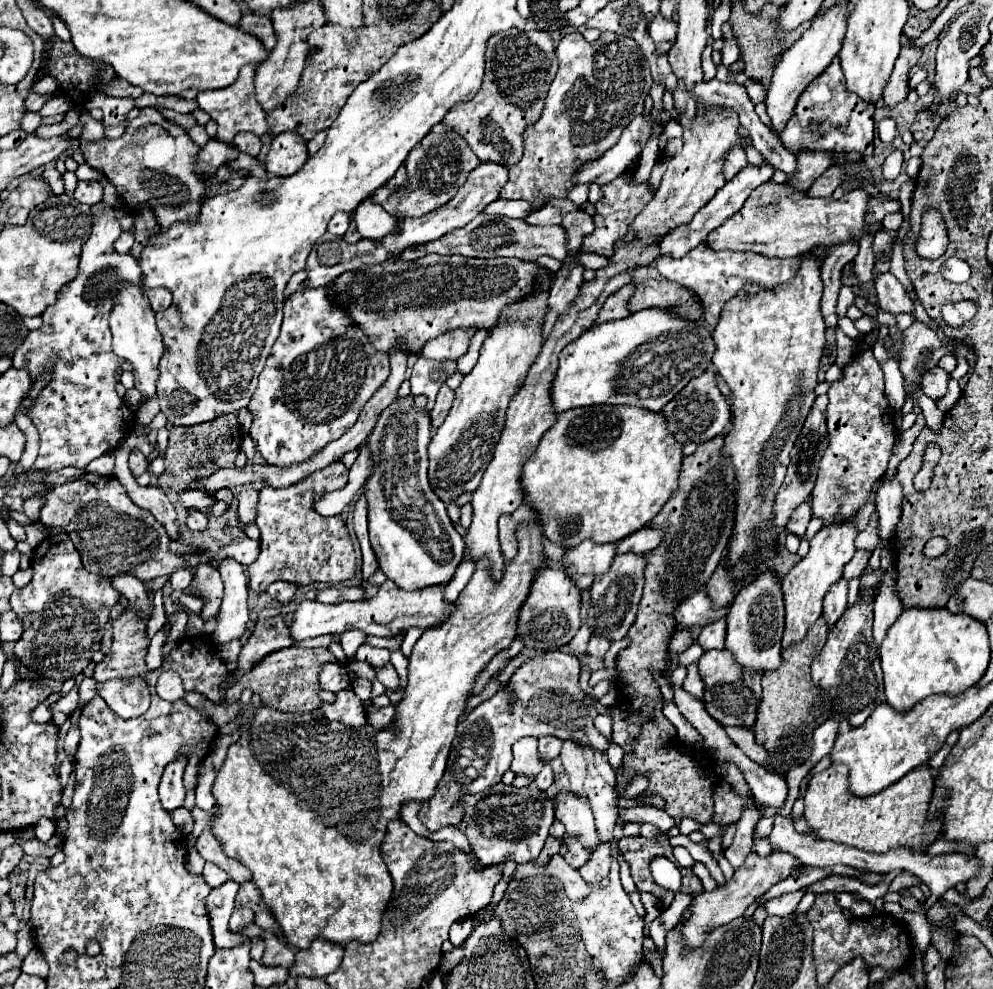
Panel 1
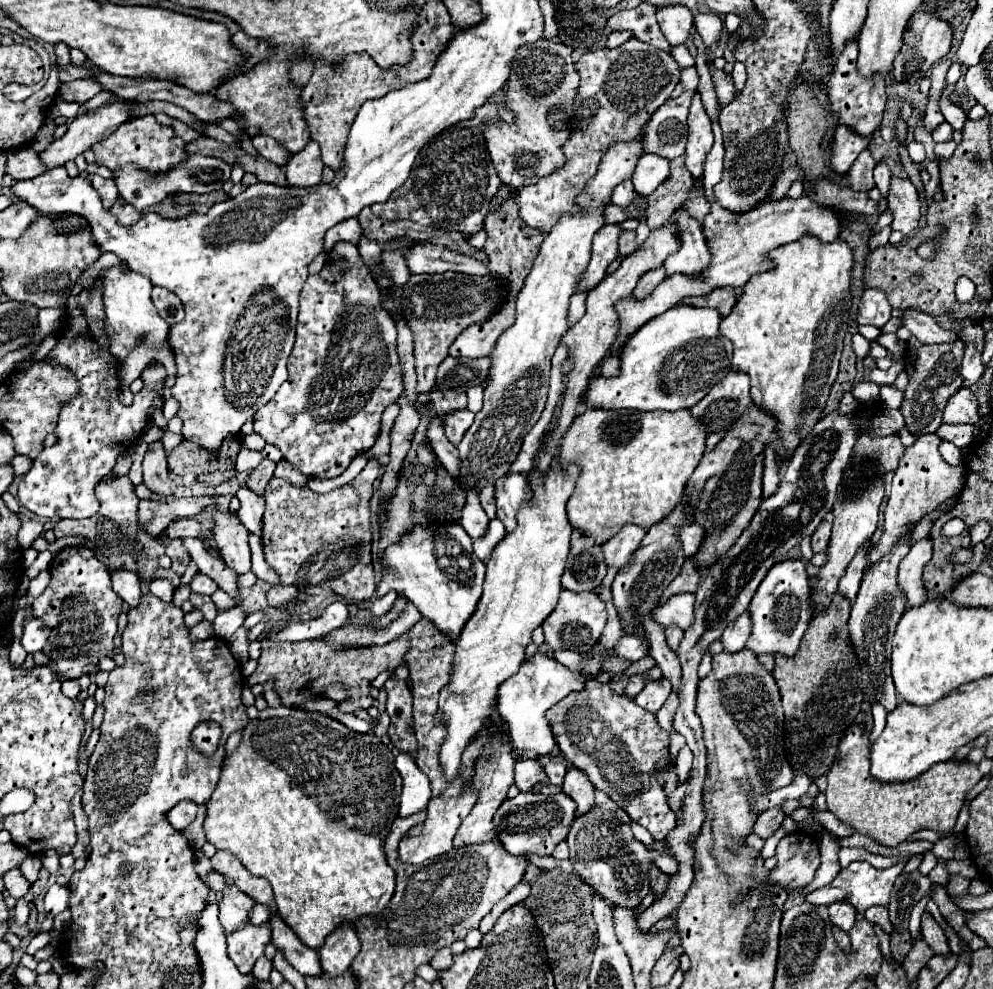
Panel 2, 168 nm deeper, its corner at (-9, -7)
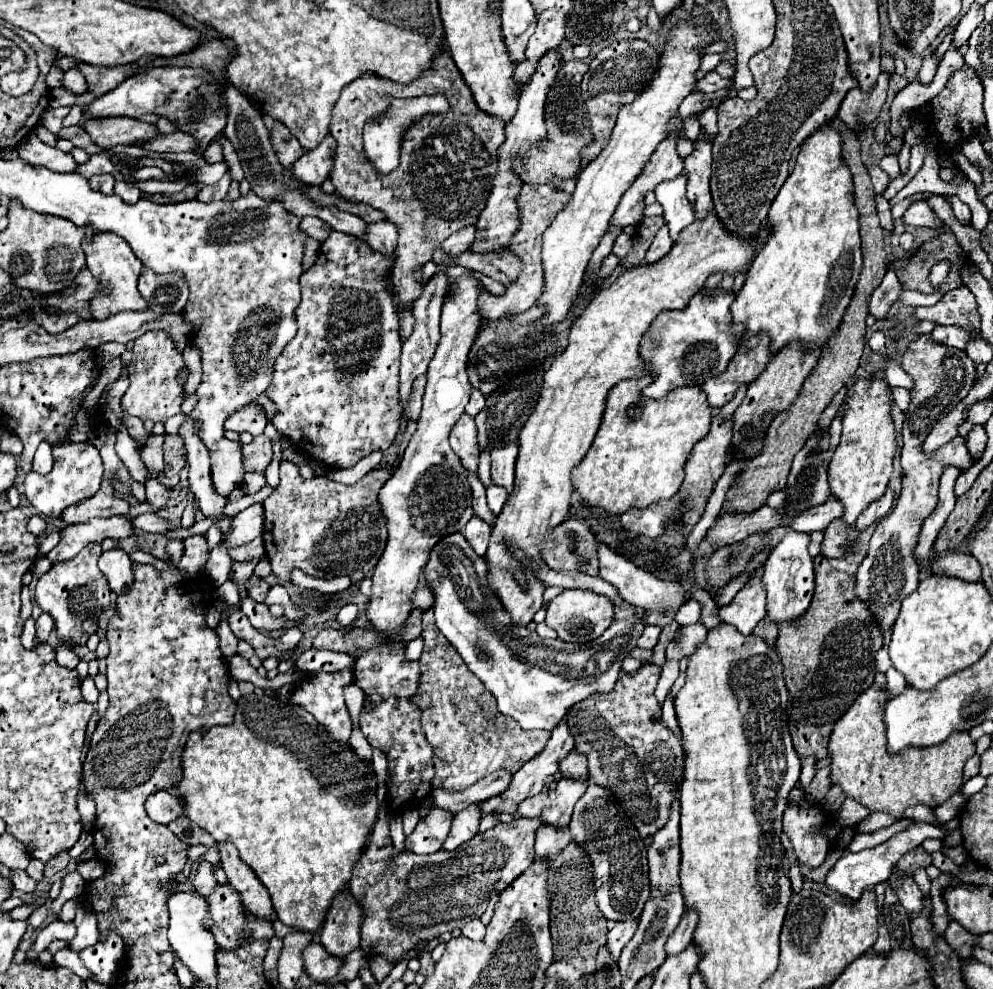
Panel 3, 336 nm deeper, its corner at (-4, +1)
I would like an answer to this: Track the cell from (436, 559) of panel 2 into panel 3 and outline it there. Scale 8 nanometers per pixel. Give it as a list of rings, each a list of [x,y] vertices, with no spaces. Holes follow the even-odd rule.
[[[460,532],[444,536],[430,550],[424,576],[428,580],[428,588],[434,594],[432,610],[438,630],[458,650],[468,668],[482,680],[486,690],[492,692],[498,704],[498,712],[514,718],[522,726],[522,730],[554,730],[566,714],[568,706],[584,700],[588,694],[612,690],[614,682],[618,680],[622,660],[628,656],[628,648],[632,650],[636,646],[636,638],[646,626],[642,618],[644,614],[636,612],[626,620],[614,622],[600,638],[588,644],[566,644],[560,638],[544,640],[534,630],[512,626],[512,620],[508,618],[508,614],[504,614],[504,610],[500,610],[500,602],[496,602],[492,590],[488,590],[488,582],[484,578],[484,560],[472,550],[468,540]],[[474,646],[480,646],[488,654],[488,660],[480,660]]]

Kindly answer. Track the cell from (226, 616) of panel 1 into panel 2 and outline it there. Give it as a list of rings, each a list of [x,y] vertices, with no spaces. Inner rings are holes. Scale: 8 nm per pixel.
[[[215,510],[211,532],[225,564],[239,574],[249,572],[251,570],[249,530],[241,524],[239,516],[229,510]]]

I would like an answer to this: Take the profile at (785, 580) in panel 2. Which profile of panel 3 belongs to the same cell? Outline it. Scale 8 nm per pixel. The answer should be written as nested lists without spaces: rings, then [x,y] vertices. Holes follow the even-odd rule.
[[[788,532],[768,554],[762,566],[762,582],[766,588],[766,616],[768,624],[786,624],[804,616],[814,594],[814,570],[808,554],[808,534]]]

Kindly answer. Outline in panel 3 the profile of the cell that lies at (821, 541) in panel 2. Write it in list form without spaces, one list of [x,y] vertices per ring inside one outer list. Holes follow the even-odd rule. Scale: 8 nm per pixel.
[[[832,520],[832,522],[828,524],[828,528],[824,530],[822,554],[828,556],[828,558],[838,558],[838,556],[842,556],[844,550],[846,550],[846,546],[850,544],[846,532],[848,532],[848,528],[844,526],[844,522]]]

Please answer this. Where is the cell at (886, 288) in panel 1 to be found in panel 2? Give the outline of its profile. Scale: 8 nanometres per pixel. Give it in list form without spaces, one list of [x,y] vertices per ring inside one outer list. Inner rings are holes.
[[[905,310],[901,314],[903,318],[903,326],[923,344],[949,344],[957,340],[957,334],[953,334],[951,330],[943,330],[933,316],[929,314],[921,314],[915,310]]]

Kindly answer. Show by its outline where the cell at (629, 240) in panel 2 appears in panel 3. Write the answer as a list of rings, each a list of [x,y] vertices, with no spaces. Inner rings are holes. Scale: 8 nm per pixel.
[[[620,234],[618,238],[616,238],[616,242],[614,242],[614,248],[612,248],[612,252],[618,256],[618,258],[624,258],[626,254],[628,254],[628,250],[632,248],[632,238],[628,236],[628,234]]]

